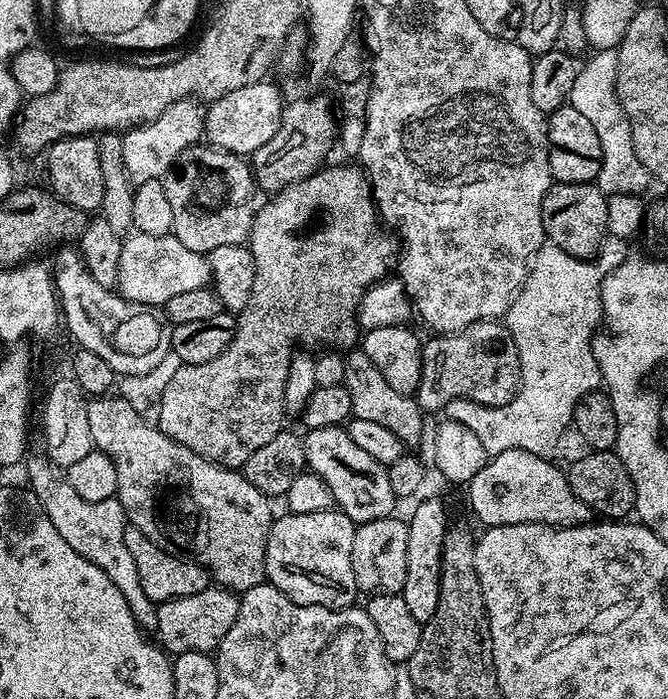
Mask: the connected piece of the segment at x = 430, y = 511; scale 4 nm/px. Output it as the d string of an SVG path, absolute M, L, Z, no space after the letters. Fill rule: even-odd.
M424 500L412 512L412 520L407 521L408 539L406 540L406 582L402 595L410 615L425 625L439 604L440 586L440 548L443 536L450 525L448 512L440 500Z

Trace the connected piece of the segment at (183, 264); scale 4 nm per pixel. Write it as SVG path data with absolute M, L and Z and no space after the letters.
M133 231L122 240L122 258L118 260L118 291L127 300L139 304L163 306L186 290L198 290L212 279L207 255L182 246L171 234L155 236Z

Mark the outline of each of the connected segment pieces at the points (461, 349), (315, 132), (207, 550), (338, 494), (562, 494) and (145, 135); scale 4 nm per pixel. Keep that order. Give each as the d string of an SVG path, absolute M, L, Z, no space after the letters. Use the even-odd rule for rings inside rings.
M476 320L457 333L438 334L423 343L422 378L414 393L421 411L443 411L452 400L470 400L501 408L516 397L521 384L521 359L507 323Z
M312 94L309 100L296 100L285 103L278 131L274 138L266 142L250 157L252 179L255 187L264 194L275 194L299 180L305 180L325 163L328 151L332 148L332 139L338 136L338 120L334 108L328 105L324 96Z
M118 394L89 399L88 417L90 438L95 451L105 452L114 462L114 470L118 470L115 497L127 514L131 527L142 530L142 534L146 534L146 538L153 540L159 548L187 554L197 564L201 564L221 588L243 594L246 590L265 583L266 542L272 528L274 511L268 505L271 504L269 497L263 496L258 486L250 486L243 471L222 468L213 461L203 460L201 456L194 454L194 450L174 442L174 438L167 436L153 421L142 418L138 410L134 410L134 406L130 406L130 402L126 402ZM167 488L181 488L188 495L188 500L192 503L192 516L196 519L193 528L180 520L167 520L160 516L160 508L156 503Z
M347 427L309 428L303 437L303 442L307 471L317 475L326 484L335 507L347 514L357 526L381 520L397 511L395 508L398 498L394 494L394 490L390 490L387 467L374 462L374 458L370 458L370 454L362 451L350 439Z
M502 450L489 459L478 474L468 481L468 504L481 520L481 525L497 528L511 524L549 524L555 528L569 528L589 523L594 514L570 490L565 469L552 464L549 457L530 454L530 450Z
M192 98L179 100L166 106L166 110L158 114L158 118L123 133L122 157L126 174L129 175L133 185L163 178L187 148L201 143L204 136L205 109L199 108L196 104L199 103Z

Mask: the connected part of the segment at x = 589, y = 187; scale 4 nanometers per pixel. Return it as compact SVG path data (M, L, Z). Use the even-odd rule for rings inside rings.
M553 183L542 202L542 226L545 237L562 250L566 250L566 254L576 256L580 260L595 257L602 246L604 237L609 235L607 202L608 196L603 194L595 183Z

